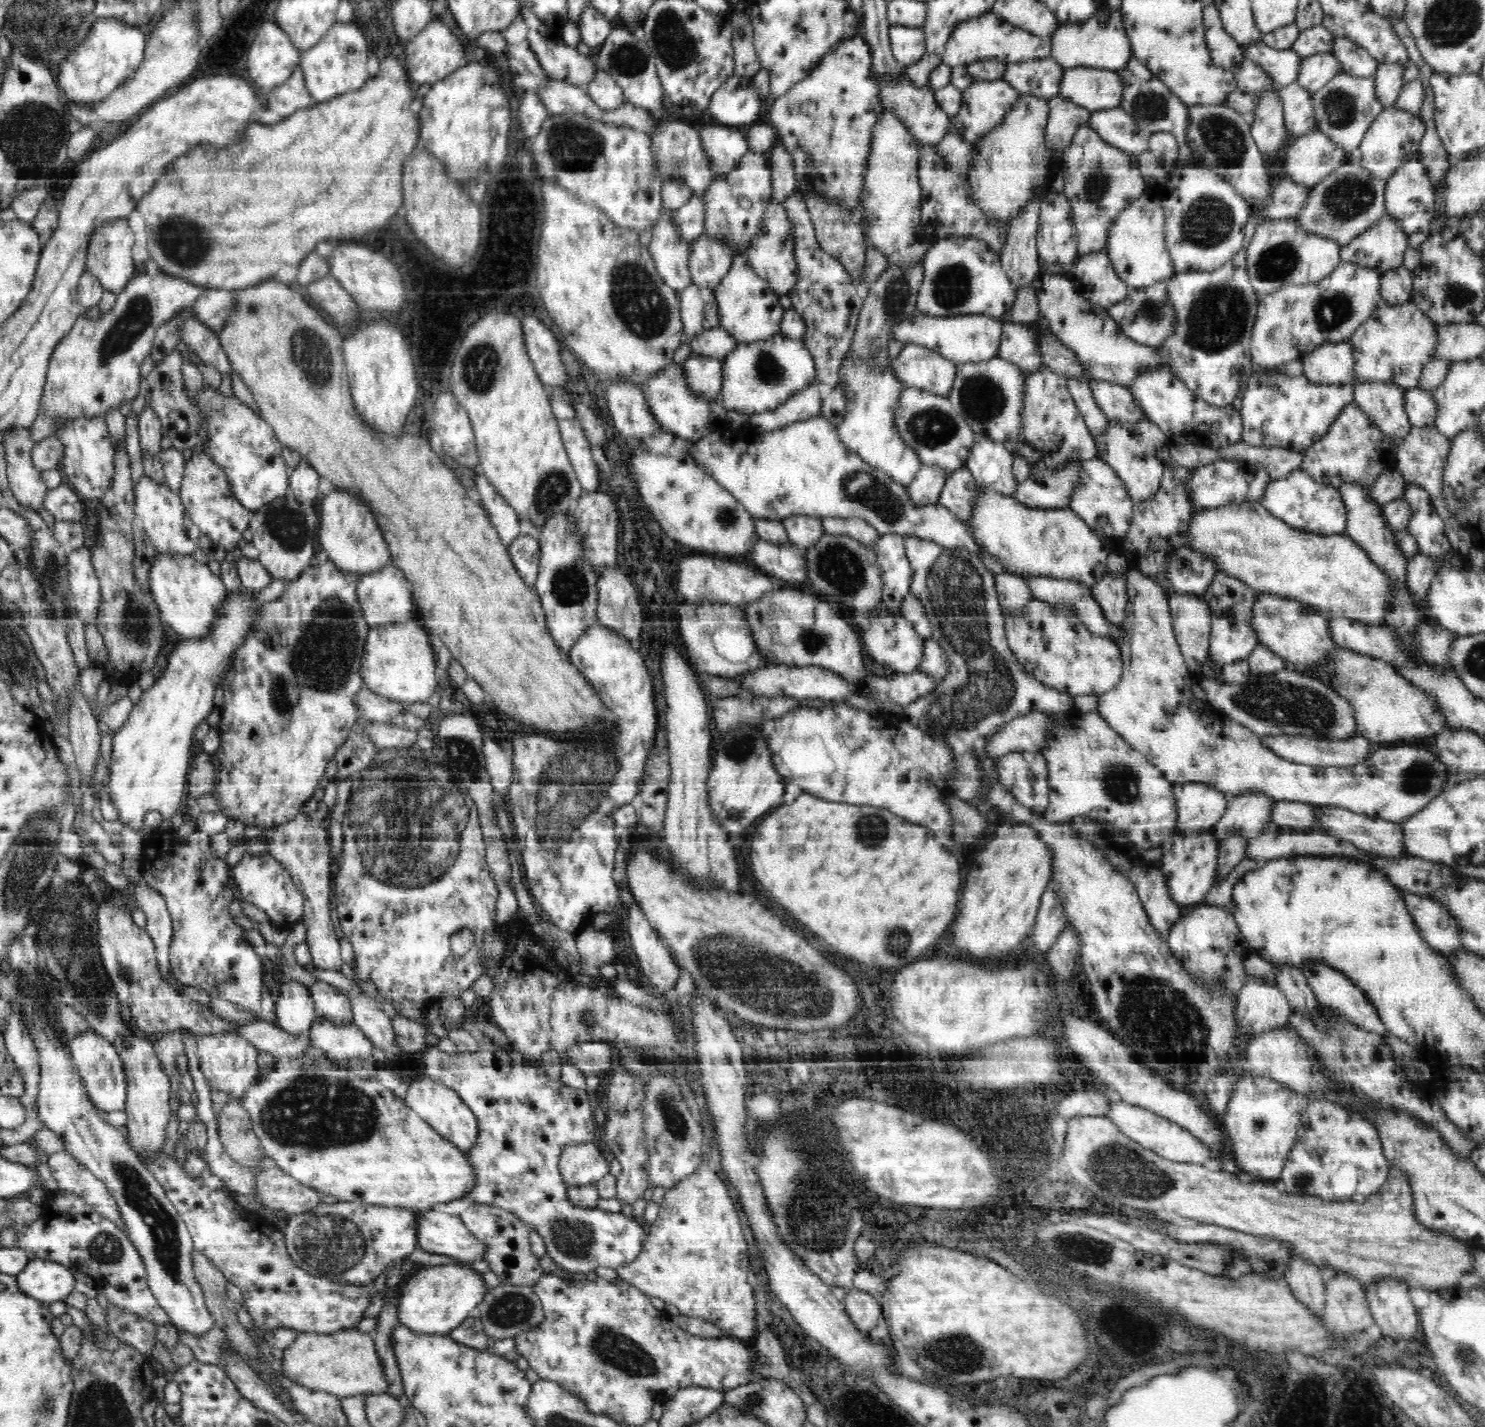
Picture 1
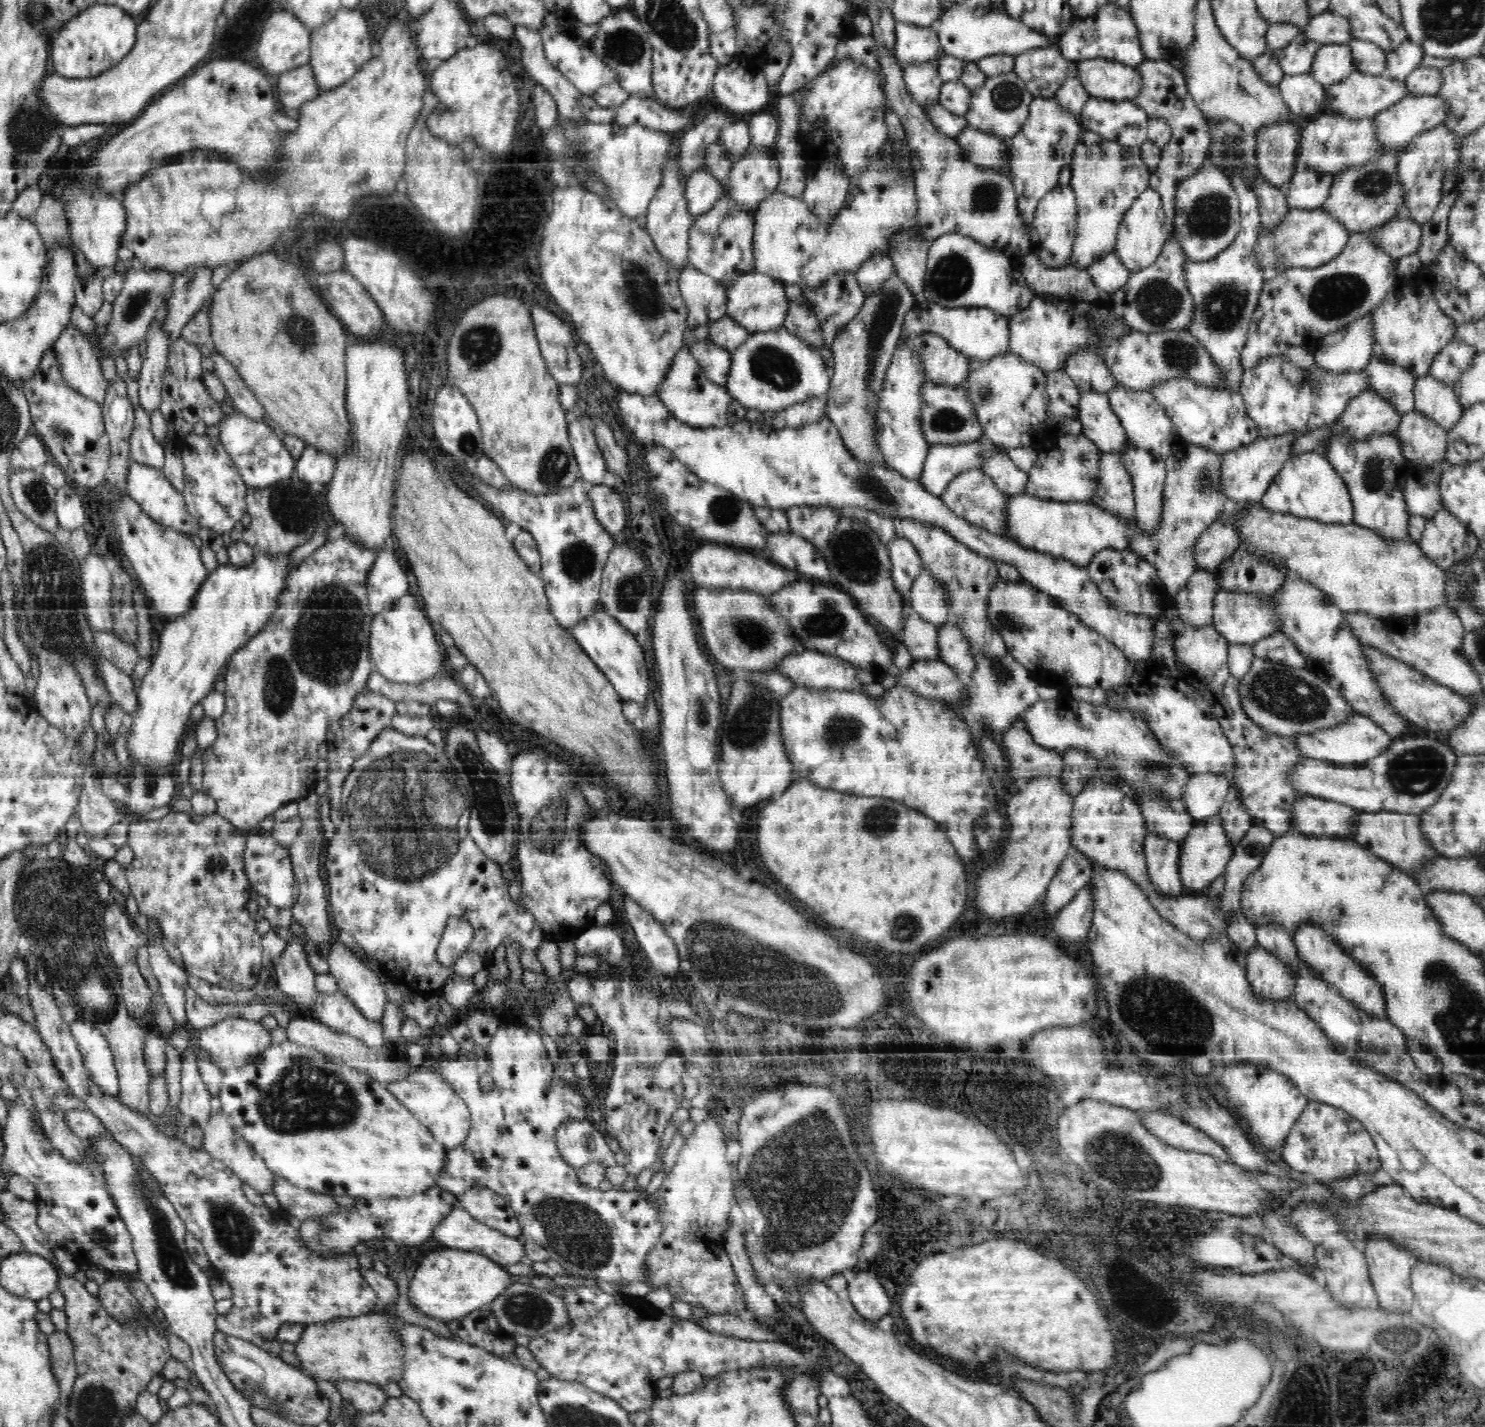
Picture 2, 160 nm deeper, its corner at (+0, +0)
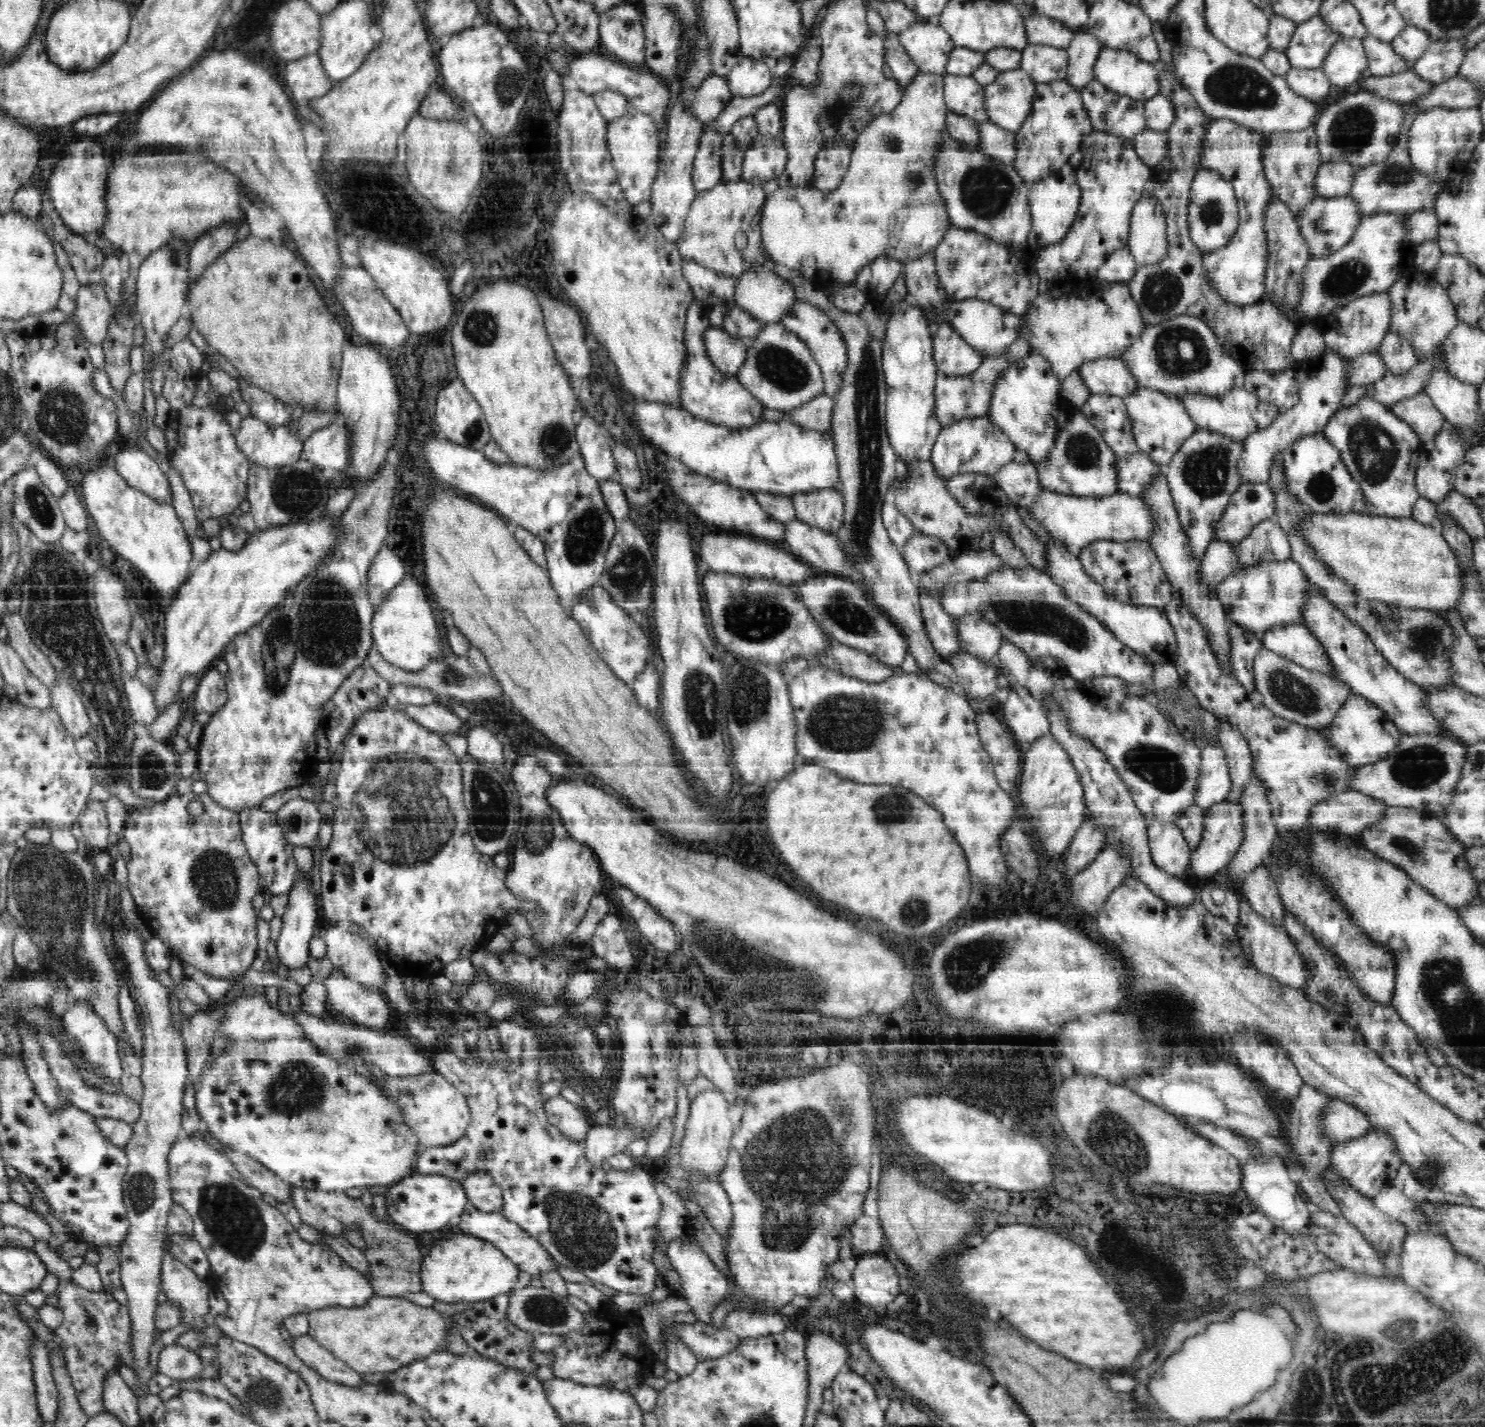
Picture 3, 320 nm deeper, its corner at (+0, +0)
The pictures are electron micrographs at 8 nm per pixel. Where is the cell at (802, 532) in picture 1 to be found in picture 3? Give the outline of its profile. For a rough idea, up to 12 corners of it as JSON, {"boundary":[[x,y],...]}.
{"boundary":[[840,488],[792,497],[796,518],[836,534],[844,520]]}

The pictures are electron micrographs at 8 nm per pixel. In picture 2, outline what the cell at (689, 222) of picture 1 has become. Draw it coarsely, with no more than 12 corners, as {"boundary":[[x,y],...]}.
{"boundary":[[705,166],[687,178],[685,198],[692,219],[720,200],[723,184]]}

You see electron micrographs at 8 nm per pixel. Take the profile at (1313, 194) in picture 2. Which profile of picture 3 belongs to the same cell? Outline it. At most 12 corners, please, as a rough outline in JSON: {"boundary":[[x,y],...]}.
{"boundary":[[1324,163],[1316,174],[1318,198],[1350,192],[1357,168]]}

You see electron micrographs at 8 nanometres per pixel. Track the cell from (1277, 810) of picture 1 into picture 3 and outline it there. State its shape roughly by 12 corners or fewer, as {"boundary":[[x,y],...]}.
{"boundary":[[1344,790],[1319,801],[1307,826],[1360,835],[1385,804]]}

